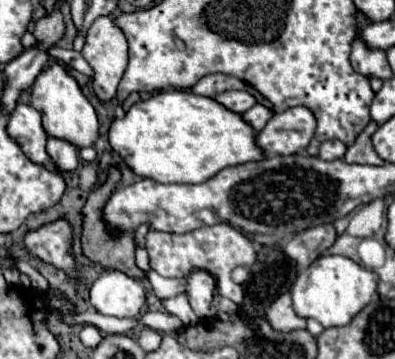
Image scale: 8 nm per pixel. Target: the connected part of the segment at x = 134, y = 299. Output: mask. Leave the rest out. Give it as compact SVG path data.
M103 272L89 292L95 310L105 316L133 318L145 306L145 288L123 272Z

